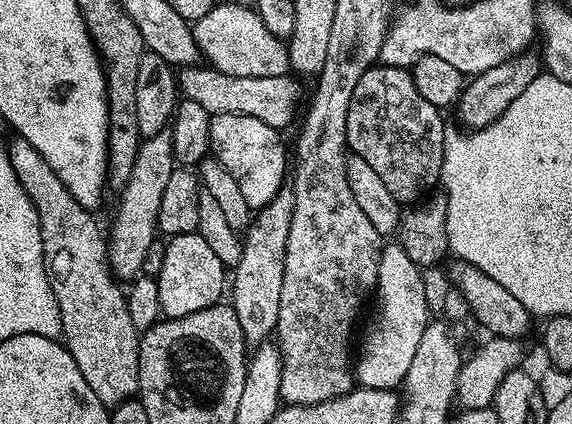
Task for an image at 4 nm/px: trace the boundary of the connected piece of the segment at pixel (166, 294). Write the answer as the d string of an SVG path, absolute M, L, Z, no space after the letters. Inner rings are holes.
M201 234L175 235L165 243L163 266L155 281L162 315L166 319L186 318L222 301L221 293L227 290L227 268Z

